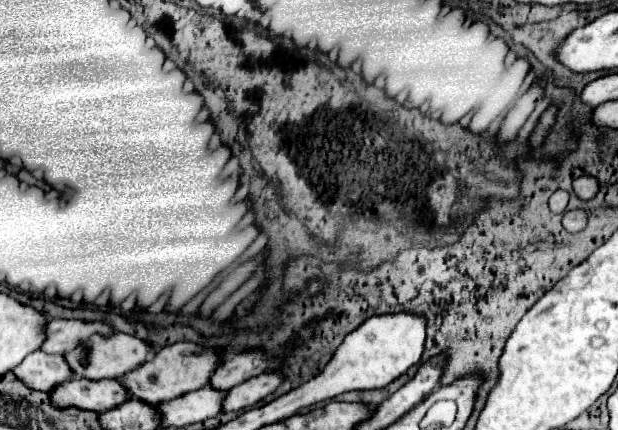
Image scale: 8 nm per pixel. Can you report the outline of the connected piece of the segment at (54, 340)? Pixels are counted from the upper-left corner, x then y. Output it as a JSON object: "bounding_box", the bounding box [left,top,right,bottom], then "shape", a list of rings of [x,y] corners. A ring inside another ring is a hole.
{"bounding_box":[40,320,114,354],"shape":[[[48,320],[46,340],[40,350],[46,354],[64,354],[76,340],[84,340],[84,336],[92,336],[92,332],[114,332],[104,322],[82,322],[82,320]]]}

